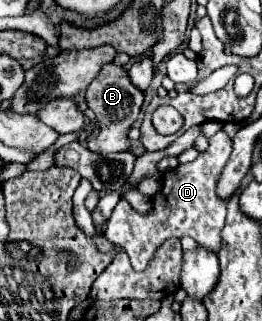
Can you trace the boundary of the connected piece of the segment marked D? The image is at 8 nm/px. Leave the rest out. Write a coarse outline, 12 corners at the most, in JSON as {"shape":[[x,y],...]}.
{"shape":[[220,129],[192,163],[164,173],[148,215],[120,201],[106,239],[144,271],[168,237],[218,253],[232,153]]}

